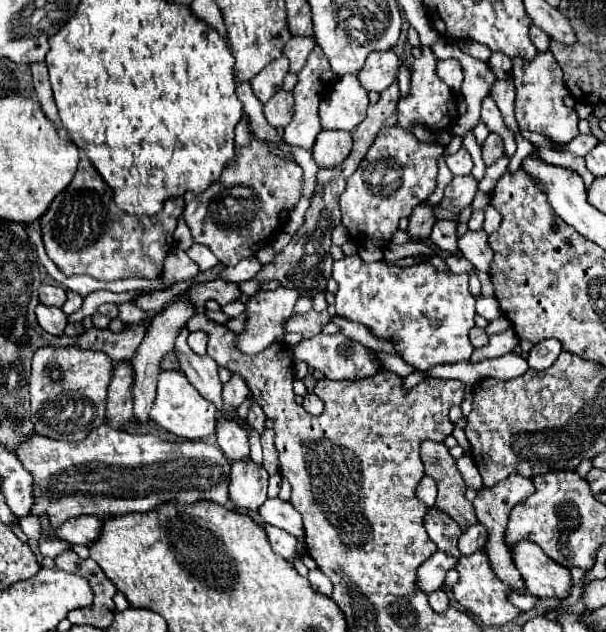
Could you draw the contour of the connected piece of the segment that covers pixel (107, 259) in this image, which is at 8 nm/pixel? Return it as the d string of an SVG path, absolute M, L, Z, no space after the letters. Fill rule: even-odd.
M82 157L72 183L58 193L48 211L38 219L38 225L48 257L68 277L90 275L98 281L118 281L128 277L156 279L162 275L164 259L170 251L166 235L168 231L174 231L182 211L182 197L166 199L164 209L152 217L120 211L114 205L112 189L106 187L94 165Z

